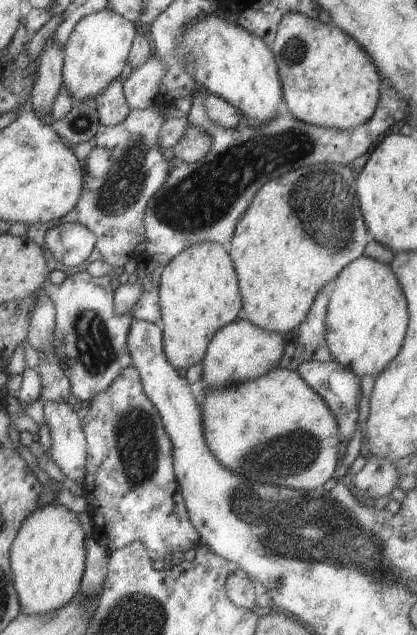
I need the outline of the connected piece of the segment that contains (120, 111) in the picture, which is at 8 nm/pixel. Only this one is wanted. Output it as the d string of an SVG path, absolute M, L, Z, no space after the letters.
M120 78L113 80L100 96L95 98L99 121L102 125L111 127L126 120L131 108L128 106L123 84Z

